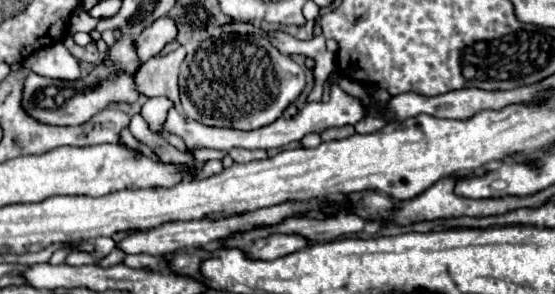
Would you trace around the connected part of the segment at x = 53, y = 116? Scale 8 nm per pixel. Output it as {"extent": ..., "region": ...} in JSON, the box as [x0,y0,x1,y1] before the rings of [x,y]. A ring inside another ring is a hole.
{"extent":[22,64,140,126],"region":[[[98,64],[86,78],[80,78],[80,80],[74,80],[74,82],[68,82],[68,80],[54,80],[54,78],[46,78],[46,76],[38,76],[34,72],[28,74],[26,82],[24,82],[24,90],[22,90],[22,108],[28,116],[34,116],[34,120],[38,120],[40,124],[50,124],[50,126],[78,126],[78,124],[84,124],[88,122],[98,110],[104,110],[110,102],[128,102],[132,104],[140,94],[136,92],[136,86],[134,86],[134,74],[128,76],[128,74],[120,74],[116,76],[116,72],[106,66],[106,64]]]}

